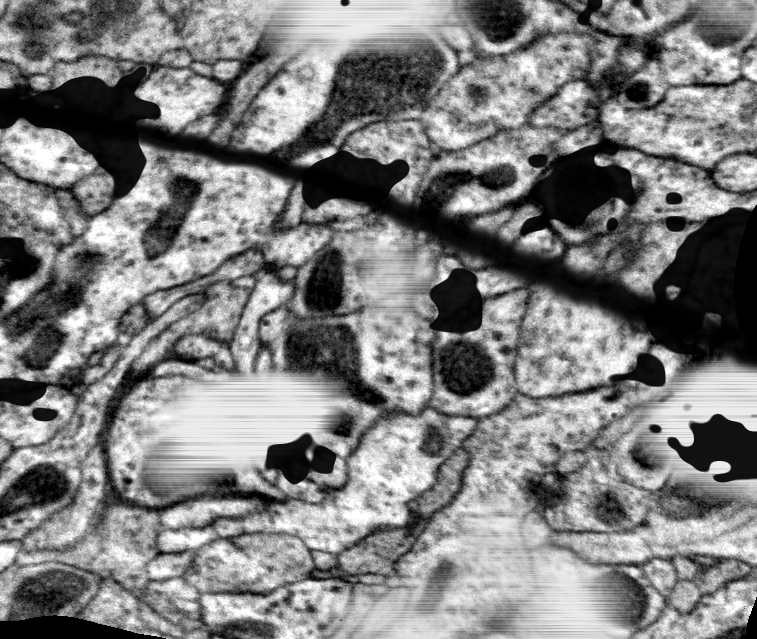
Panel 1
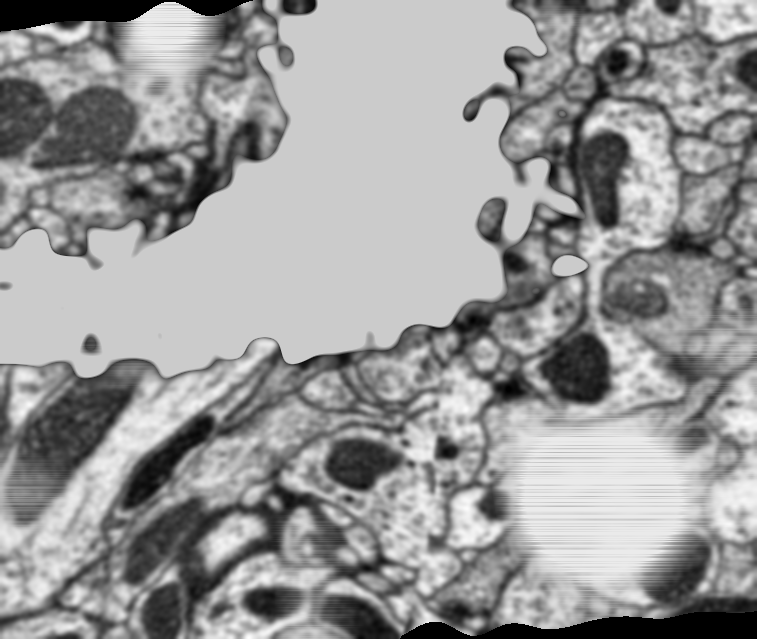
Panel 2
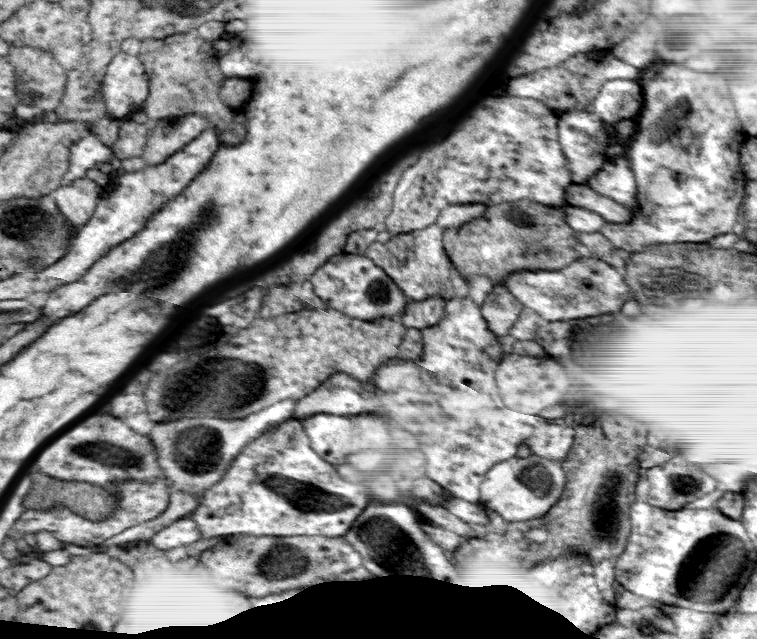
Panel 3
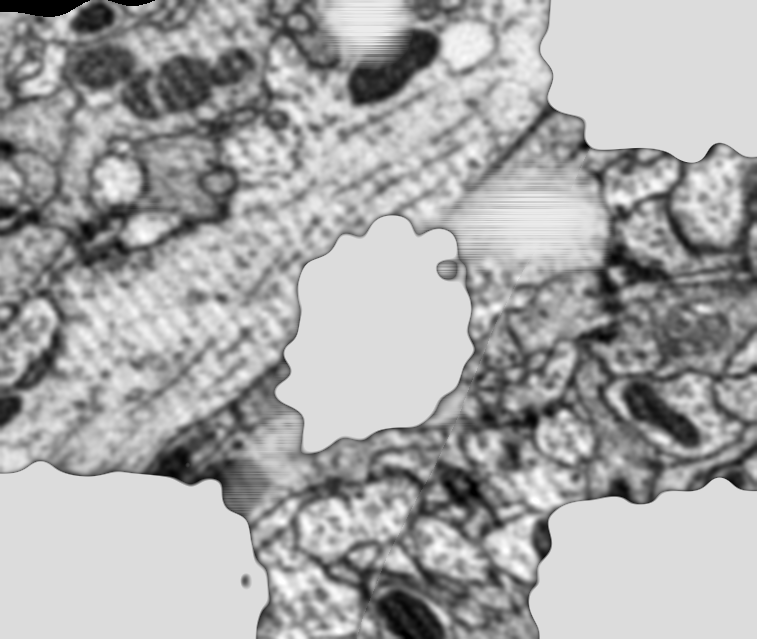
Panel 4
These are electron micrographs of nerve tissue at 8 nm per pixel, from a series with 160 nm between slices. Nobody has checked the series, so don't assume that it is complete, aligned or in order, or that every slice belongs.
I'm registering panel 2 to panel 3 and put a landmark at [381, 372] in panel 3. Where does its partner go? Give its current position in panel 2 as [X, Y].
[333, 460]

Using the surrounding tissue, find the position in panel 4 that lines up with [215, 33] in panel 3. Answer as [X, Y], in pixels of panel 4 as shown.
[210, 128]

